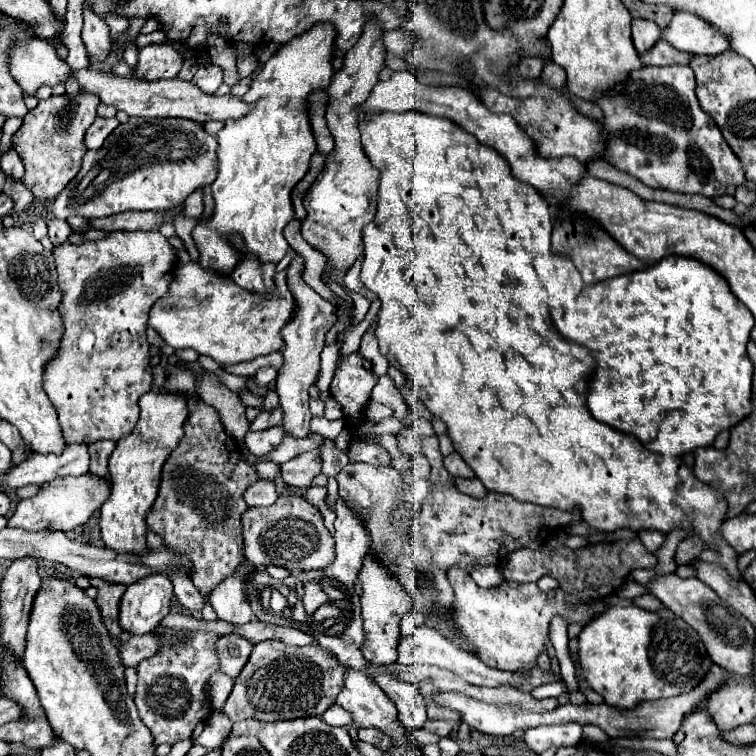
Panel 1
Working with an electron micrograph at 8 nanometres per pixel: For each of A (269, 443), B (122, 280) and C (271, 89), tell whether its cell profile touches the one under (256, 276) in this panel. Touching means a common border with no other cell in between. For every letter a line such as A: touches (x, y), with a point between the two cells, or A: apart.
A: apart
B: apart
C: touches (260, 263)

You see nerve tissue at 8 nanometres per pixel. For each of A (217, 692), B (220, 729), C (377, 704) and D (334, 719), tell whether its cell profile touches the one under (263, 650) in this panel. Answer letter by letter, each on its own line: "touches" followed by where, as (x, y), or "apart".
A: touches (228, 695)
B: touches (227, 715)
C: touches (340, 685)
D: touches (326, 709)

